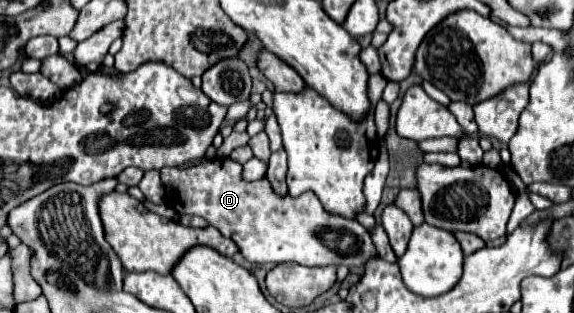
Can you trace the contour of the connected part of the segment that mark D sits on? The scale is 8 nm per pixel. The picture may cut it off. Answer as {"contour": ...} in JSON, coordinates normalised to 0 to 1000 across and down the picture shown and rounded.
{"contour":[[[375,502],[354,514],[350,527],[333,534],[287,534],[280,540],[280,585],[287,597],[287,649],[305,668],[305,681],[319,687],[347,687],[364,719],[378,725],[392,757],[406,764],[434,840],[521,840],[521,847],[605,847],[629,853],[643,821],[653,815],[653,789],[646,776],[643,738],[625,719],[618,700],[587,693],[580,681],[566,681],[559,642],[552,642],[549,617],[524,617],[524,629],[486,623],[476,610],[465,572],[427,578],[420,565],[423,527],[406,514],[402,502]]]}

